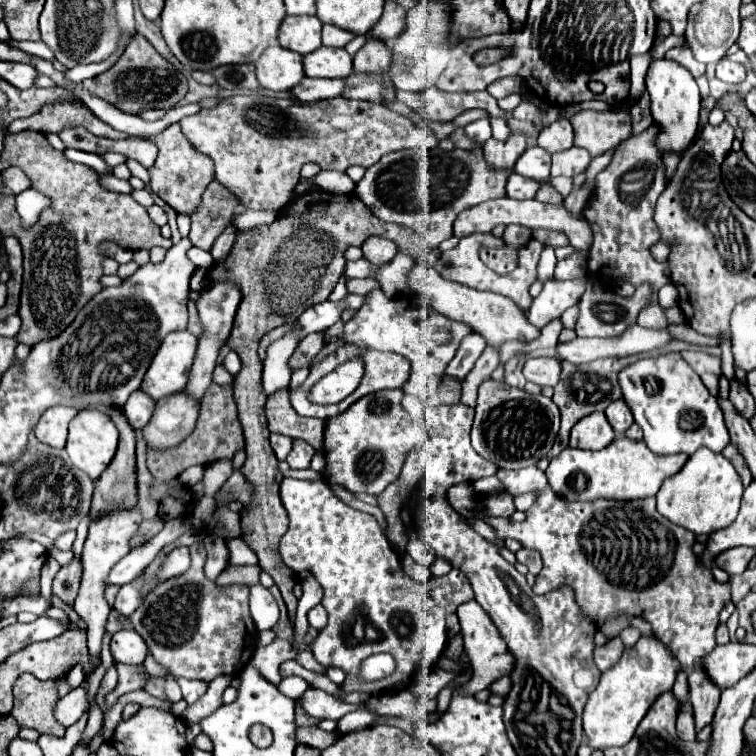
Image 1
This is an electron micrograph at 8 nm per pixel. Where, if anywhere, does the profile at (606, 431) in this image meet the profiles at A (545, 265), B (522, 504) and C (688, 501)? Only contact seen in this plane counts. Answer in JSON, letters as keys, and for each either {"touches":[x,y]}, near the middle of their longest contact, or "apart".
{"A":"apart","B":"apart","C":"apart"}

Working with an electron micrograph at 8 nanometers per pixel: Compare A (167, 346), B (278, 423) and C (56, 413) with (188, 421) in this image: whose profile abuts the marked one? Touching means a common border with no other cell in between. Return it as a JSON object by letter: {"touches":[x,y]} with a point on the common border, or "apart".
{"A":{"touches":[169,394]},"B":"apart","C":"apart"}

